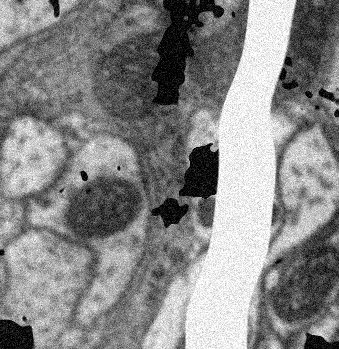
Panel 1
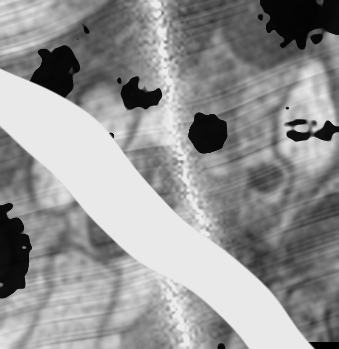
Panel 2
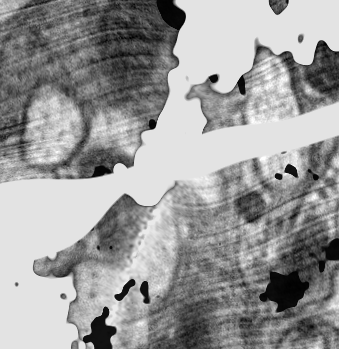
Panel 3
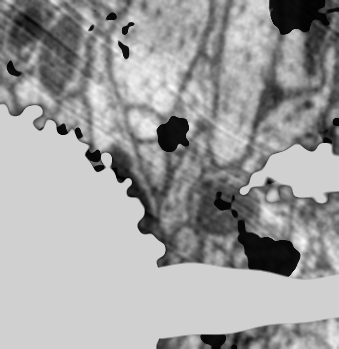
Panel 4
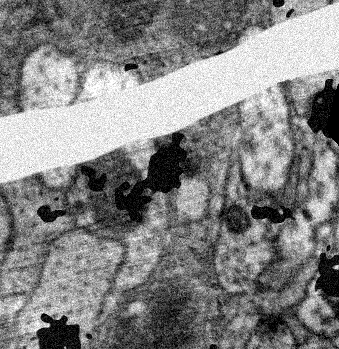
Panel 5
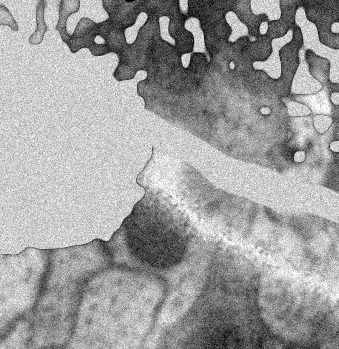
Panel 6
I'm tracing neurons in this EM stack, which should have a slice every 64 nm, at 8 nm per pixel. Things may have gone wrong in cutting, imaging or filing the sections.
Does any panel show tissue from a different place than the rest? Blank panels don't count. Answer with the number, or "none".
4

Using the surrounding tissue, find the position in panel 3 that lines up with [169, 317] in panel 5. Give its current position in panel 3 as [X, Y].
[198, 324]

